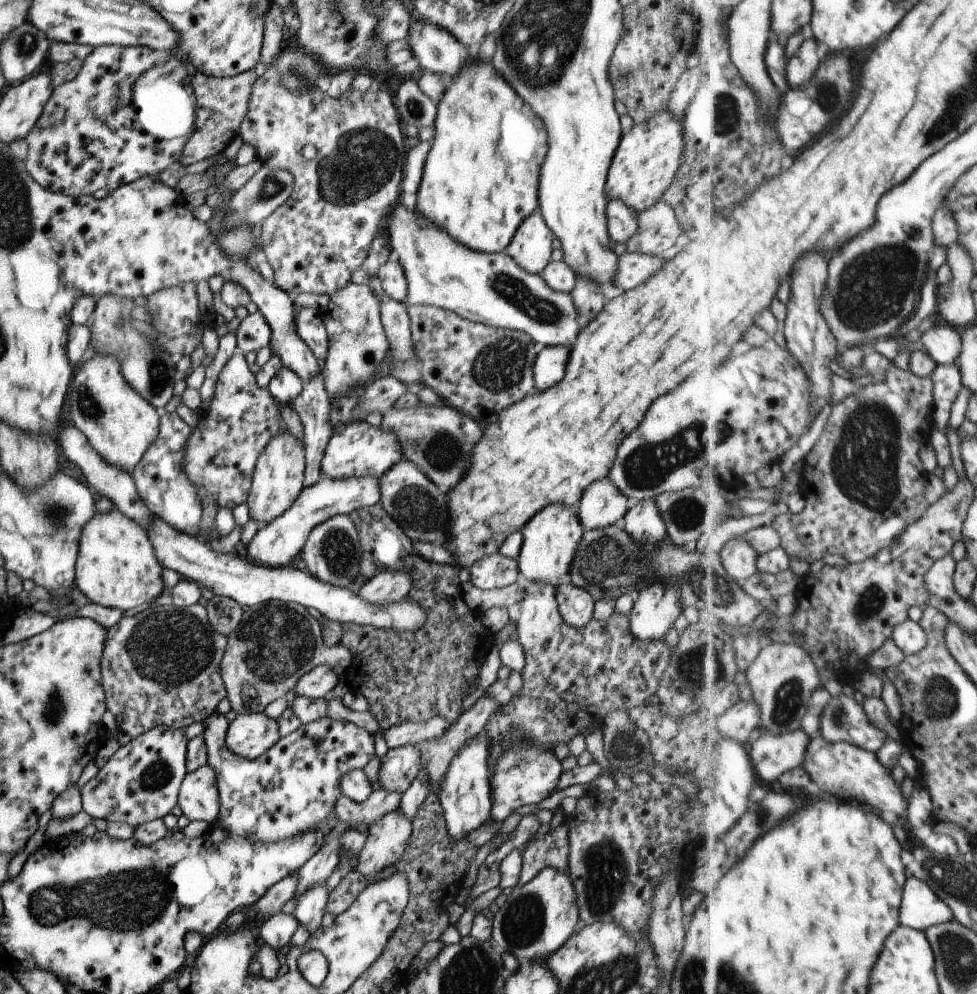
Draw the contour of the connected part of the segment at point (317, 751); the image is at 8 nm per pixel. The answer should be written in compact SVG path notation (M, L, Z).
M213 713L203 723L204 732L201 736L207 747L207 764L217 773L220 808L216 821L222 822L227 835L231 833L264 843L290 839L315 829L326 821L331 824L331 816L336 815L333 812L335 801L342 795L342 776L355 769L364 769L375 756L373 736L365 728L359 728L356 724L344 720L323 717L318 721L301 725L289 736L281 737L270 751L255 760L242 759L227 750L225 737L229 723L224 715Z

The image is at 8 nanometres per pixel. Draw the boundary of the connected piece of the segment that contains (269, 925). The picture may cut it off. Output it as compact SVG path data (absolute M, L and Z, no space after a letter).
M292 913L273 915L264 920L260 926L260 938L270 949L285 952L291 945L291 939L299 923Z

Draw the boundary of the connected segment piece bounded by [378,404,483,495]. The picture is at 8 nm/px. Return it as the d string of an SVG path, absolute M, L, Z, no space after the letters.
M423 405L396 409L392 406L378 427L391 431L399 438L405 460L412 462L441 492L448 495L467 474L472 463L473 449L483 436L478 422L465 413L446 406Z

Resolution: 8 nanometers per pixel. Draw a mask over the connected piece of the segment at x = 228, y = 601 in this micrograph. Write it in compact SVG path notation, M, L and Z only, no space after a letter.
M214 595L205 607L212 630L221 636L230 635L242 619L244 608L229 597Z

